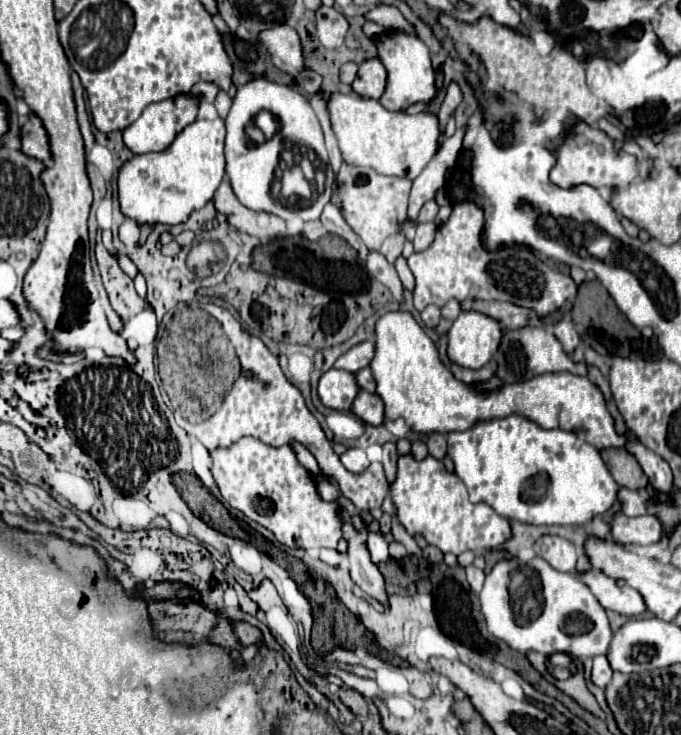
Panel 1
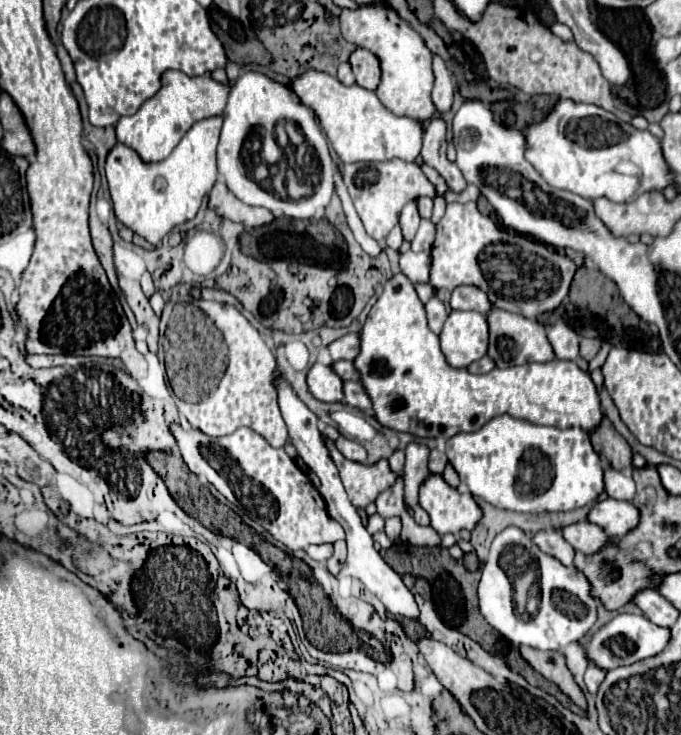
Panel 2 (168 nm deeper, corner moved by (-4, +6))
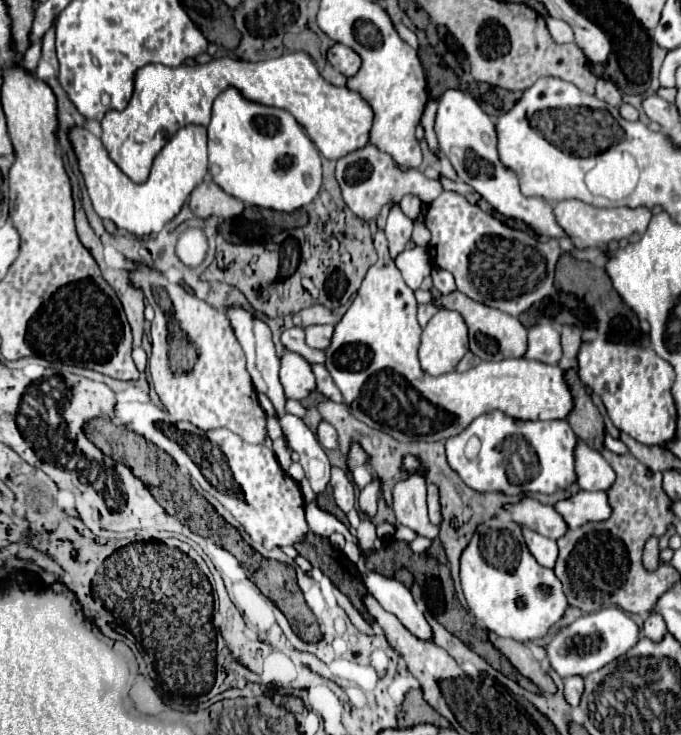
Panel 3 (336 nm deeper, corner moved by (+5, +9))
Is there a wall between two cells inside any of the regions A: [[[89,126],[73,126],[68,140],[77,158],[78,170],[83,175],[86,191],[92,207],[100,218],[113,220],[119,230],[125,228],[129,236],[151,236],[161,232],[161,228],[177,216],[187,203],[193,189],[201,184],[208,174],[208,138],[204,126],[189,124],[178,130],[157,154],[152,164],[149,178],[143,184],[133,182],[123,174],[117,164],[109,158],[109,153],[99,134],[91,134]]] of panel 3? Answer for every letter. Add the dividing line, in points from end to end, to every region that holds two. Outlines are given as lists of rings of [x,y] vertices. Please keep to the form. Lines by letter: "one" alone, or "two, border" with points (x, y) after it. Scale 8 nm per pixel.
A: one

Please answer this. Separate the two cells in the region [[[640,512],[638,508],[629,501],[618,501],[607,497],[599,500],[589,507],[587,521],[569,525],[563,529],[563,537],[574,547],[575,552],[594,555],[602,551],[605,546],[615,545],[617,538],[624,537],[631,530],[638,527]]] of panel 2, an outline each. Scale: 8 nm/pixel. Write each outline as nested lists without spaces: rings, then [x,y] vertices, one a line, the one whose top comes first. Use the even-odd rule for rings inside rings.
[[[607,497],[589,507],[587,521],[599,525],[611,537],[619,538],[638,527],[640,512],[629,501]]]
[[[589,521],[578,522],[563,529],[563,537],[574,547],[575,552],[594,555],[602,551],[605,546],[615,545],[617,538],[611,537],[599,528],[599,525]]]

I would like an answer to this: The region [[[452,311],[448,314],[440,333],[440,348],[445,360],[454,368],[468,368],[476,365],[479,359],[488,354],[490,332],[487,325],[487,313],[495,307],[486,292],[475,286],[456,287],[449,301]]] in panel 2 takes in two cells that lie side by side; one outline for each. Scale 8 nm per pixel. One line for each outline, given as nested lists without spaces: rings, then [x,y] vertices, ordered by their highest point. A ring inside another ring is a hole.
[[[472,285],[456,287],[451,292],[448,305],[451,306],[452,310],[472,310],[484,315],[495,308],[487,293]]]
[[[452,310],[440,333],[440,348],[454,368],[468,368],[488,354],[490,332],[487,315],[472,310]]]

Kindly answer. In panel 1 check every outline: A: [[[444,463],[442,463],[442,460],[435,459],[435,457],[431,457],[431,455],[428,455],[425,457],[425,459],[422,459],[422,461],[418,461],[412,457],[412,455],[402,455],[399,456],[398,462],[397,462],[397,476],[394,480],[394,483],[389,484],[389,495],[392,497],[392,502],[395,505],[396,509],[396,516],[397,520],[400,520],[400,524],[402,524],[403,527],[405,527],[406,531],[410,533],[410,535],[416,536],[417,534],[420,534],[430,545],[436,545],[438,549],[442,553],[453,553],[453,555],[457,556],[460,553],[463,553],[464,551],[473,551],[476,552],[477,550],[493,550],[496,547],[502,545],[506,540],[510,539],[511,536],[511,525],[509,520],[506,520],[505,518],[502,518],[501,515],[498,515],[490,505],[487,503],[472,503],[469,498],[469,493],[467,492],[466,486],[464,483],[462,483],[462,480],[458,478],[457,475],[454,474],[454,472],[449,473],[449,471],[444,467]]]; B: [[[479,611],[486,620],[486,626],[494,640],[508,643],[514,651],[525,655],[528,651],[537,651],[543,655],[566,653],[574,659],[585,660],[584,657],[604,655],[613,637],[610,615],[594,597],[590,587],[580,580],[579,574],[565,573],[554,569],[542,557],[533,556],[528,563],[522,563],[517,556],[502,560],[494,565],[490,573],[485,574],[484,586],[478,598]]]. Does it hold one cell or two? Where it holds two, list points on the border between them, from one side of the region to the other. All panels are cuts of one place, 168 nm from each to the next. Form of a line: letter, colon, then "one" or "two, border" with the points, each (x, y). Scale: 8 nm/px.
A: one
B: one

